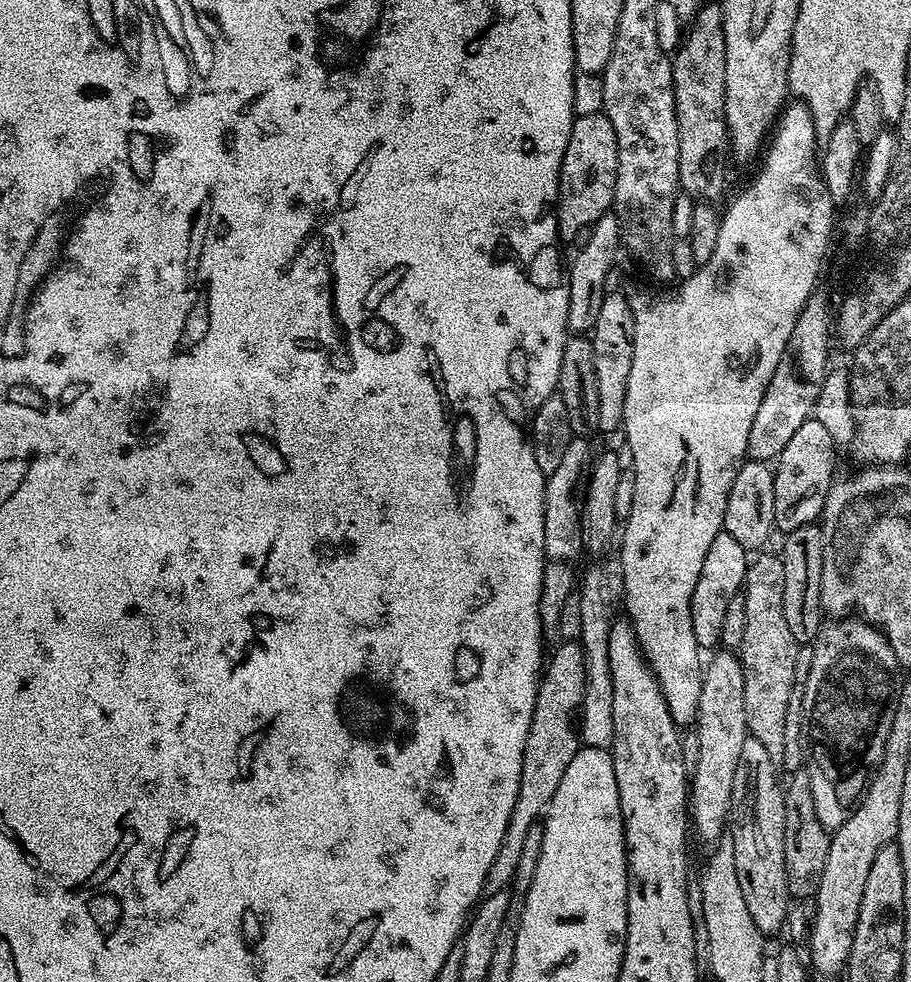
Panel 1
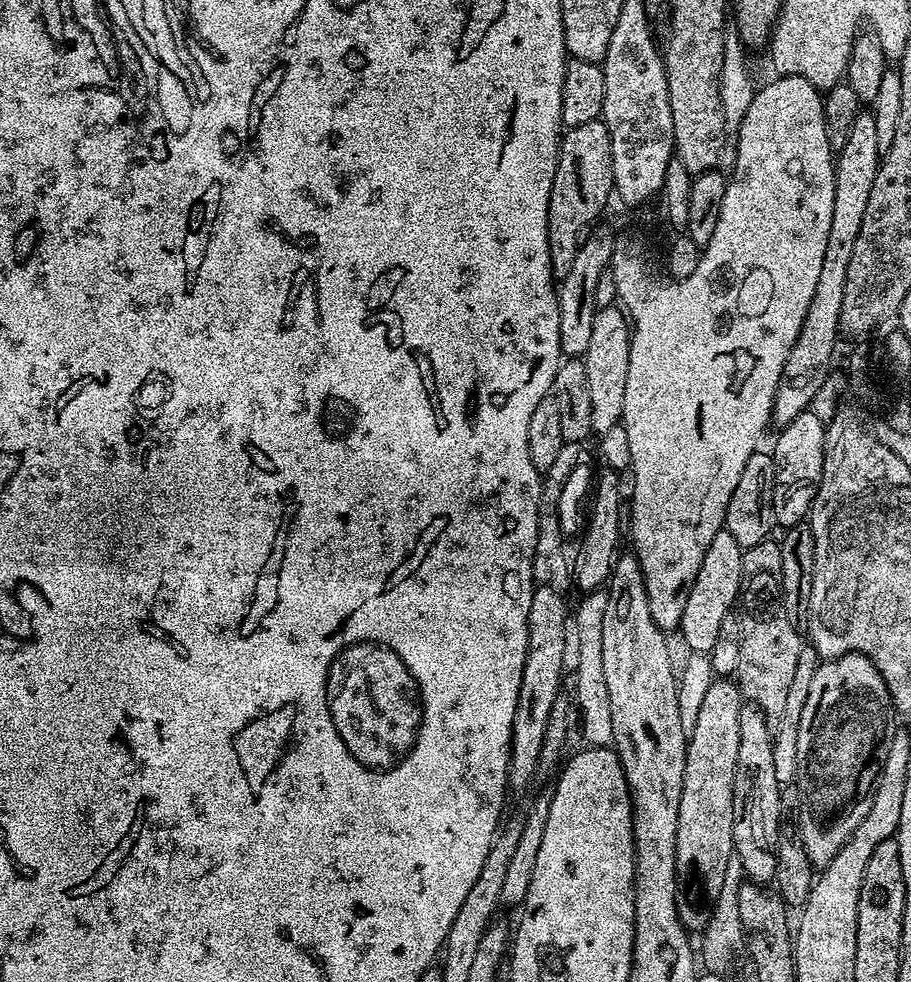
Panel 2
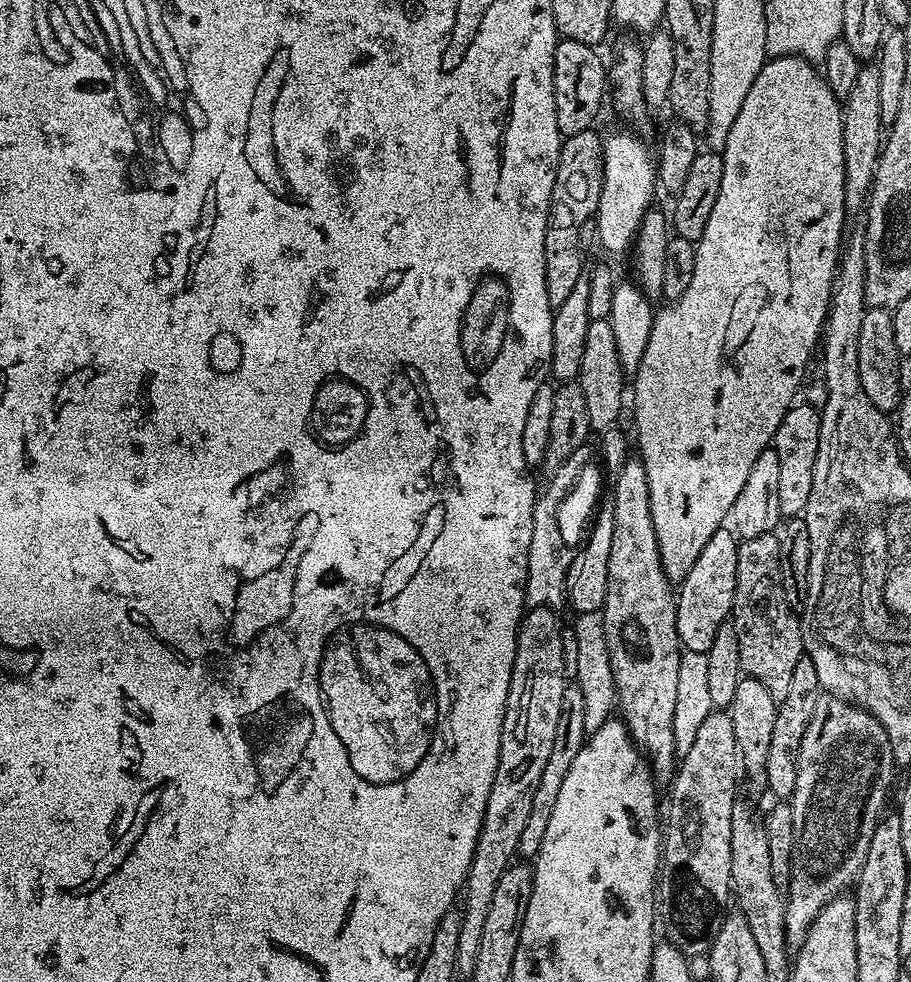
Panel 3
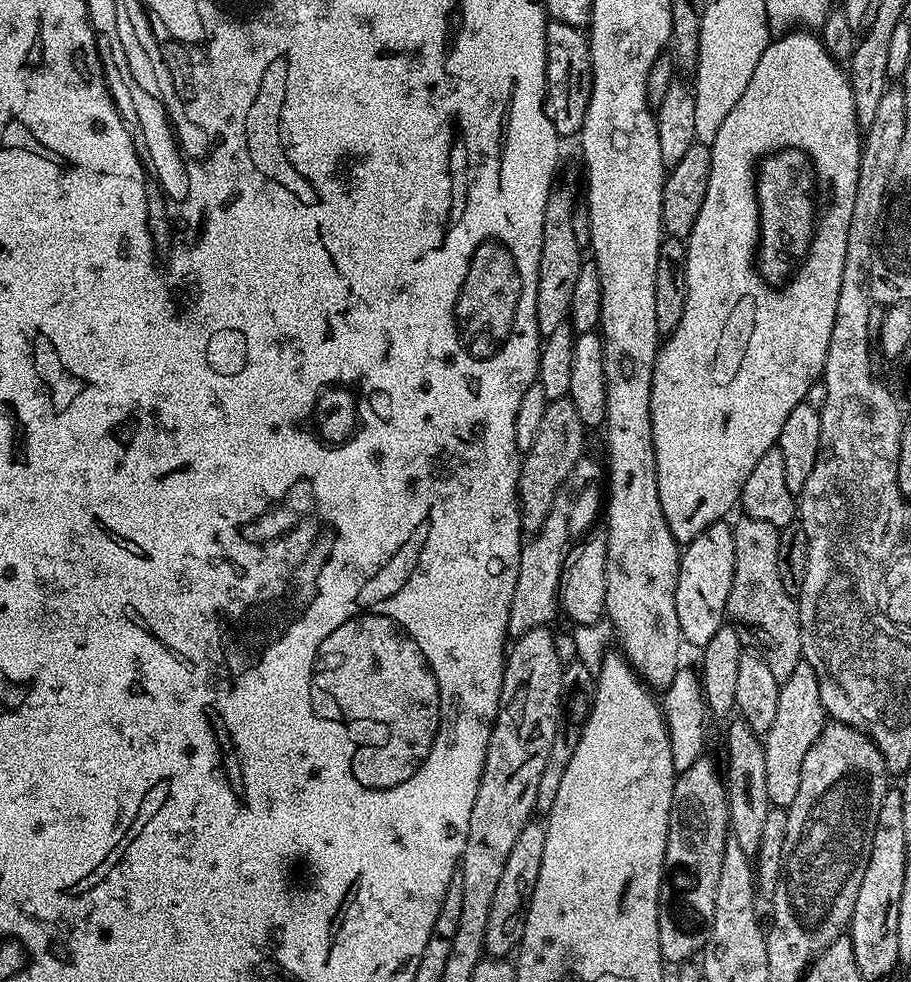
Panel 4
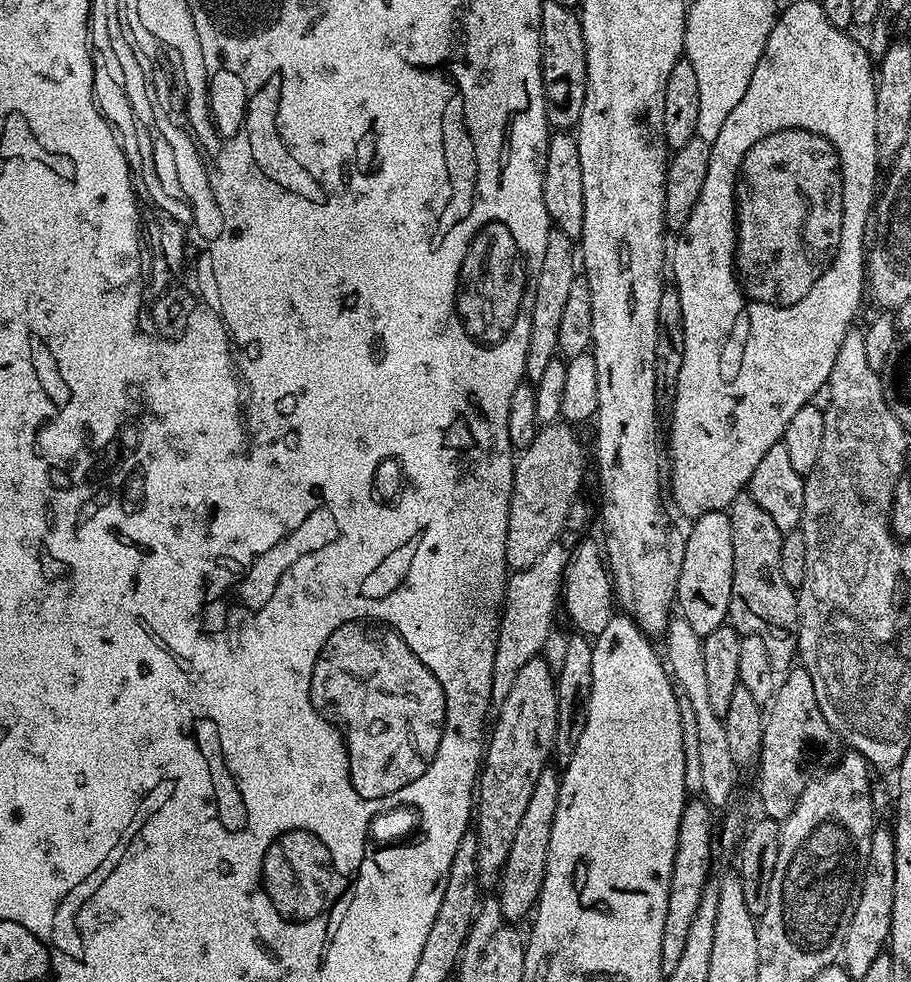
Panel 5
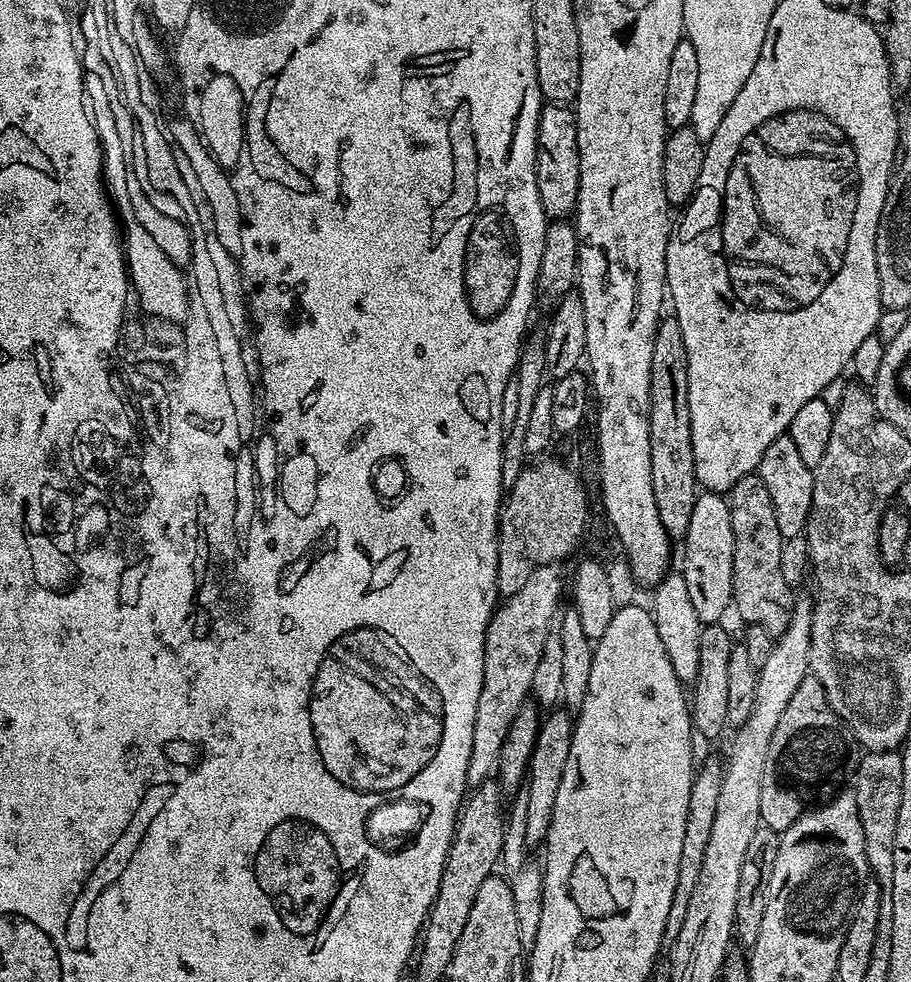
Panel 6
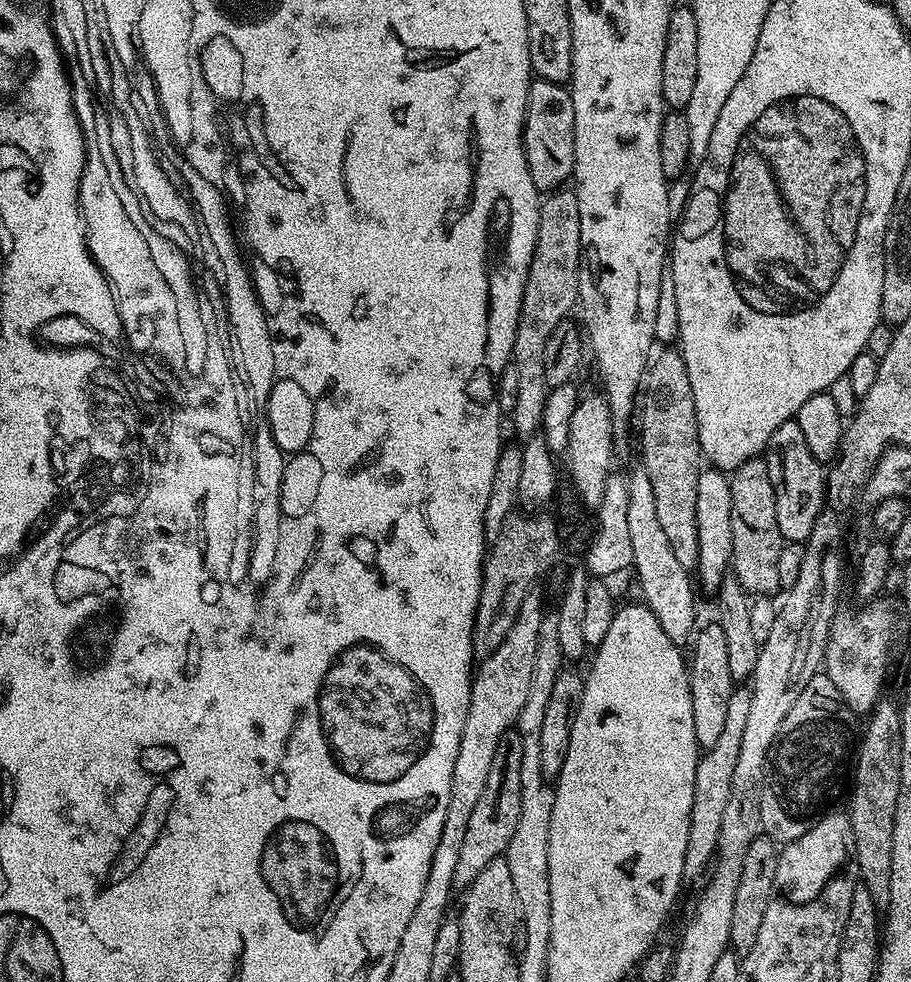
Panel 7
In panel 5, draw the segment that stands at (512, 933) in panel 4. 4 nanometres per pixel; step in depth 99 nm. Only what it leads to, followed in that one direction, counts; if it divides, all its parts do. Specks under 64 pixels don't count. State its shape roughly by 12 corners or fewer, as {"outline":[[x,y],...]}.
{"outline":[[543,768],[500,872],[508,923],[540,899],[561,773]]}

